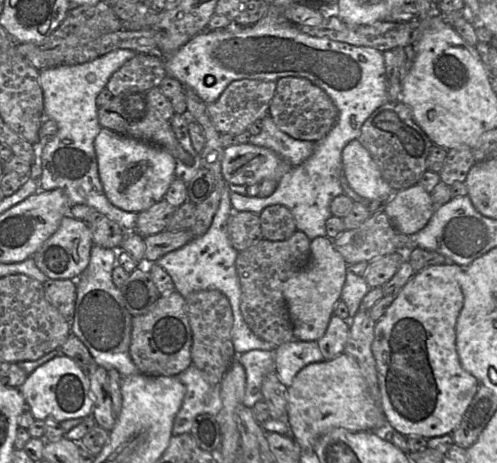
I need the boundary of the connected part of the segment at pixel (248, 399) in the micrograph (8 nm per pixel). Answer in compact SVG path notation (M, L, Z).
M251 350L237 355L237 360L246 372L246 388L243 404L253 408L258 401L263 401L262 384L265 376L275 372L275 350Z

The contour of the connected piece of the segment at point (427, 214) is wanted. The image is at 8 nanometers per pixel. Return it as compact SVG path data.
M417 183L395 192L384 212L397 232L413 235L427 225L435 208L431 193Z

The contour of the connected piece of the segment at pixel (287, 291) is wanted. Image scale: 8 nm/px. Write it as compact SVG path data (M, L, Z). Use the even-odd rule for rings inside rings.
M316 237L310 244L308 265L293 274L283 285L283 295L288 306L293 325L293 334L299 341L318 341L327 330L334 307L341 299L348 264L335 249L333 240L328 237Z

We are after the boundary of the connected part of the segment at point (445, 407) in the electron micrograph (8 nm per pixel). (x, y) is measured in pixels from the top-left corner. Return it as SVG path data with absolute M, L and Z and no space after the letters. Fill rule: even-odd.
M434 264L413 275L375 324L372 353L376 360L381 407L389 427L404 436L426 439L450 435L461 423L480 386L461 363L456 347L456 323L464 304L460 286L462 266Z

